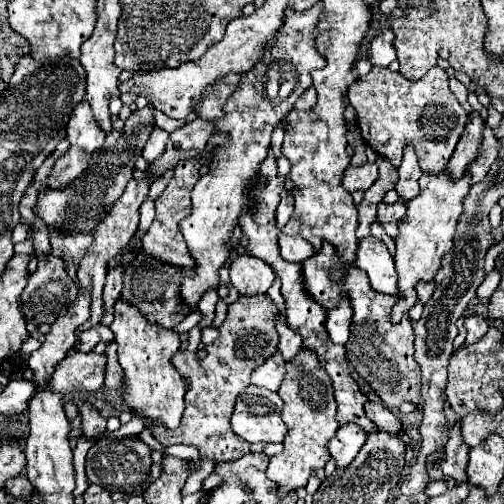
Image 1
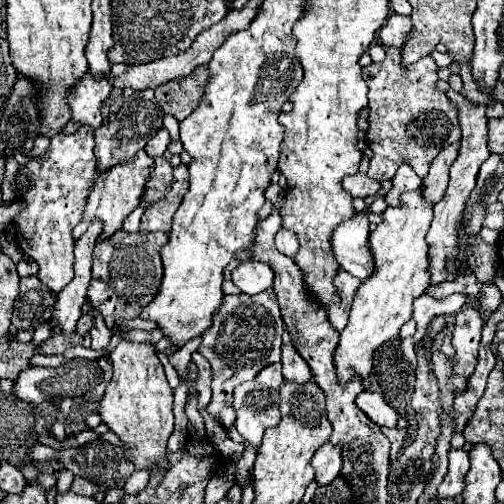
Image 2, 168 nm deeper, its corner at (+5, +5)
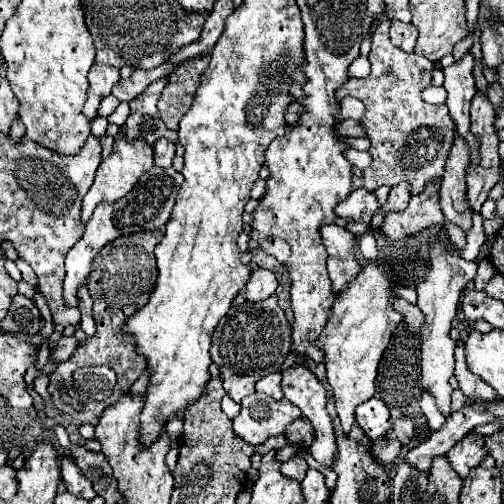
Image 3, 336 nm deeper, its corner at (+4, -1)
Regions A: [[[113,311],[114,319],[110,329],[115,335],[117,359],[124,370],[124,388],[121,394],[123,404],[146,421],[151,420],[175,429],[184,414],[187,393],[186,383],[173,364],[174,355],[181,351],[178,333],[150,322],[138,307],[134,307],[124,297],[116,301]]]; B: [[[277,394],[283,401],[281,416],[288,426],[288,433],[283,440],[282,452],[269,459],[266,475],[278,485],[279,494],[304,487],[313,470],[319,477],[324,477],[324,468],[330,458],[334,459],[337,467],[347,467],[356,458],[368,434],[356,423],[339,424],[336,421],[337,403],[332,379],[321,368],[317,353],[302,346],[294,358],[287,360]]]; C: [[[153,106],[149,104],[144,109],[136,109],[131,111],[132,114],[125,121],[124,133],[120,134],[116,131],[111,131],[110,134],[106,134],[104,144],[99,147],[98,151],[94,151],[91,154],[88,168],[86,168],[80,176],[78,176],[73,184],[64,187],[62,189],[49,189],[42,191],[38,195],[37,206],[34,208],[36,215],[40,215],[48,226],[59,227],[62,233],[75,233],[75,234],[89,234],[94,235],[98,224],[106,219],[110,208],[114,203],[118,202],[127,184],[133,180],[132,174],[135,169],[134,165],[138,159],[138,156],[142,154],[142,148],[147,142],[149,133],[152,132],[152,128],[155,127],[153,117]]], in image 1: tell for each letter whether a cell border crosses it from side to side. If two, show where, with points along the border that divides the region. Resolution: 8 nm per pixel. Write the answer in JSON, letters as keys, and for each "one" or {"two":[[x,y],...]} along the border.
{"A":"one","B":{"two":[[339,424],[326,445],[331,457]]},"C":"one"}

